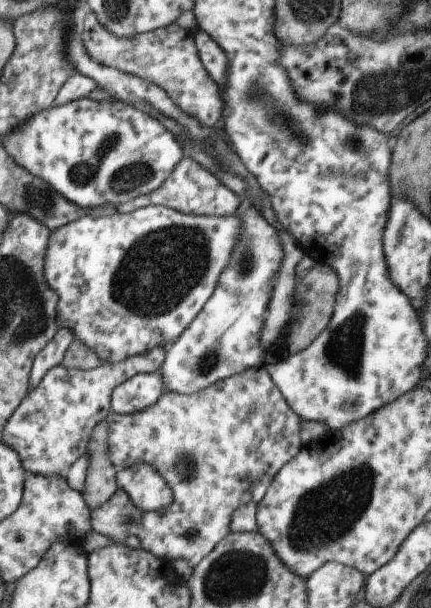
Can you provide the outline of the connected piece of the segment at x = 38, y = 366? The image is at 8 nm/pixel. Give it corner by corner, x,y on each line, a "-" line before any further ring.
61,329
55,333
53,340
50,340
41,352
34,358
30,372
28,394
41,382
44,374
50,368
58,367
62,364
62,358
66,348
75,339
69,329

